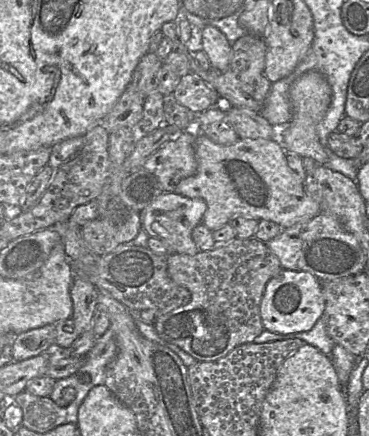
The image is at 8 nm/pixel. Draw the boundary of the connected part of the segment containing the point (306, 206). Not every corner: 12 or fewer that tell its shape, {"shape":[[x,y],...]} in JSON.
{"shape":[[199,133],[195,174],[211,231],[238,216],[284,229],[321,212],[278,137]]}

